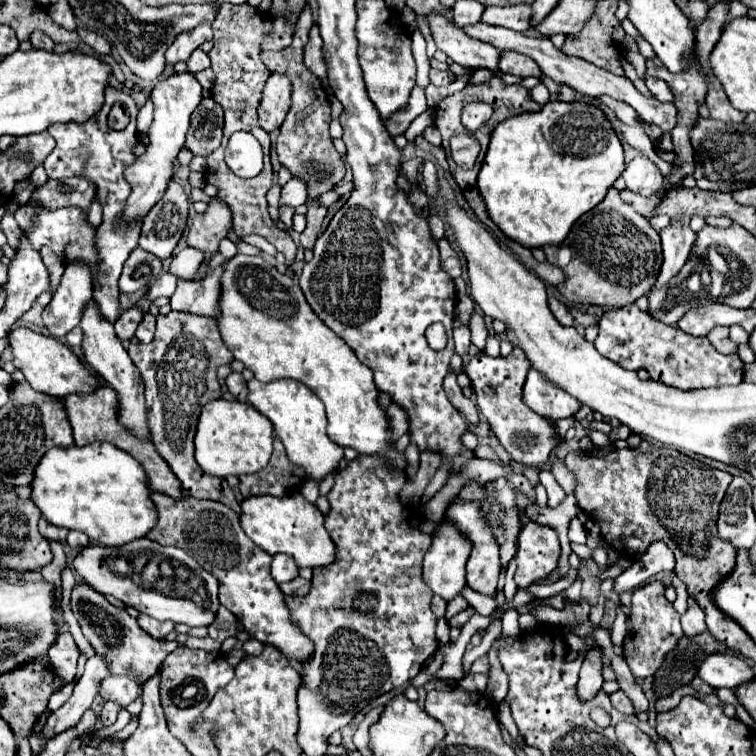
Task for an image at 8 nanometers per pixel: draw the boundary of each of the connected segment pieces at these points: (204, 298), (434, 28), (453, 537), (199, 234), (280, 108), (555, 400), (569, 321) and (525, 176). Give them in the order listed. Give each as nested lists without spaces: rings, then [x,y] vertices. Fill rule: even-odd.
[[[219,266],[213,274],[203,280],[183,280],[179,278],[177,290],[171,296],[171,308],[179,312],[191,312],[201,316],[215,316],[219,312],[219,278],[223,268]]]
[[[431,14],[427,20],[431,26],[431,34],[437,42],[437,48],[443,50],[451,62],[473,70],[499,68],[501,50],[497,50],[491,44],[469,38],[467,34],[463,34],[463,30],[451,26],[449,20],[443,18],[441,14]]]
[[[441,520],[437,526],[437,532],[433,536],[433,546],[425,554],[423,562],[423,580],[425,584],[441,596],[445,602],[451,602],[455,596],[461,594],[461,590],[467,586],[466,582],[466,563],[471,552],[469,540],[447,520]]]
[[[213,198],[207,210],[193,218],[191,230],[187,234],[187,244],[201,250],[209,260],[217,252],[219,242],[227,236],[227,230],[231,226],[229,208],[219,198]]]
[[[271,74],[259,104],[259,124],[265,132],[277,130],[291,106],[291,82],[283,74]]]
[[[533,368],[529,370],[525,386],[523,386],[523,402],[533,412],[537,412],[541,416],[551,416],[553,420],[569,418],[581,408],[581,402],[577,402],[563,390],[555,388],[553,384],[545,382],[541,378],[541,374]]]
[[[549,298],[549,308],[553,312],[553,316],[563,324],[563,326],[573,326],[573,316],[571,316],[571,308],[557,300],[557,298]]]
[[[547,102],[539,112],[525,112],[525,114],[517,114],[513,118],[507,118],[505,122],[501,122],[493,134],[491,134],[491,142],[489,142],[489,150],[485,154],[485,160],[481,164],[481,172],[477,178],[477,186],[479,192],[485,200],[487,206],[487,214],[489,218],[499,226],[499,230],[513,242],[519,242],[525,248],[543,248],[547,244],[557,246],[563,242],[563,238],[567,238],[571,226],[575,224],[575,220],[579,216],[583,216],[587,210],[595,208],[607,194],[607,190],[613,186],[613,182],[621,176],[621,172],[625,170],[625,162],[623,162],[623,148],[621,142],[613,130],[613,126],[609,124],[609,120],[605,118],[605,114],[595,106],[595,104],[585,104],[585,102]]]

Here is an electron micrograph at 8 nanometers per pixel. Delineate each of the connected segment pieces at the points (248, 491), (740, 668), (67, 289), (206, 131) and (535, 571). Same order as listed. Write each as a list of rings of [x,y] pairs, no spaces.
[[[275,438],[275,450],[267,468],[249,476],[239,476],[239,492],[243,494],[243,498],[259,494],[287,496],[299,492],[305,480],[307,480],[305,470],[287,460],[281,440]]]
[[[711,654],[701,662],[697,678],[713,688],[737,688],[739,684],[755,678],[747,660],[733,654]]]
[[[73,260],[65,266],[65,274],[51,302],[43,310],[43,322],[51,336],[63,338],[79,322],[81,314],[91,300],[93,280],[87,262]]]
[[[203,98],[191,114],[191,128],[187,132],[185,148],[195,156],[209,156],[221,146],[223,136],[223,108],[211,98]]]
[[[533,520],[523,524],[517,546],[515,584],[519,588],[527,588],[535,580],[547,578],[557,568],[559,554],[559,538],[551,526],[543,526]]]

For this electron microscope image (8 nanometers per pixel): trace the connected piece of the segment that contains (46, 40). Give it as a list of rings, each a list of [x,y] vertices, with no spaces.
[[[33,32],[31,34],[31,44],[33,44],[33,48],[41,48],[41,50],[53,50],[53,40],[47,36],[47,34],[43,34],[43,32]]]

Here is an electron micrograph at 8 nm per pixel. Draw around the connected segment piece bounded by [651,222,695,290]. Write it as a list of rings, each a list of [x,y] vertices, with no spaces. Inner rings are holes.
[[[671,222],[661,232],[661,246],[663,246],[663,266],[657,276],[657,282],[651,290],[663,288],[687,262],[689,252],[695,242],[695,232],[683,222]]]

